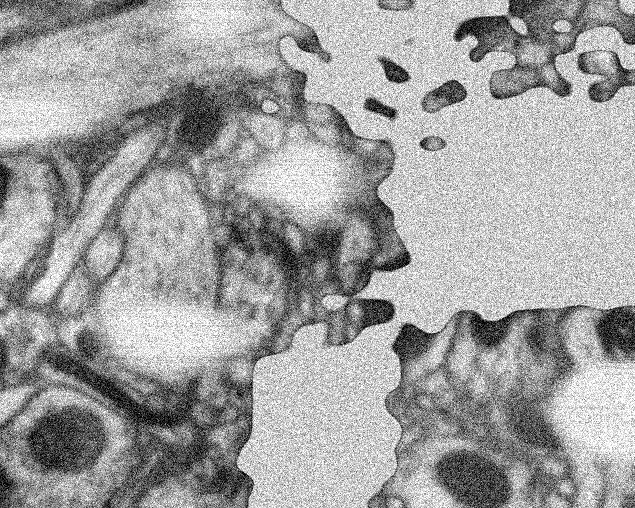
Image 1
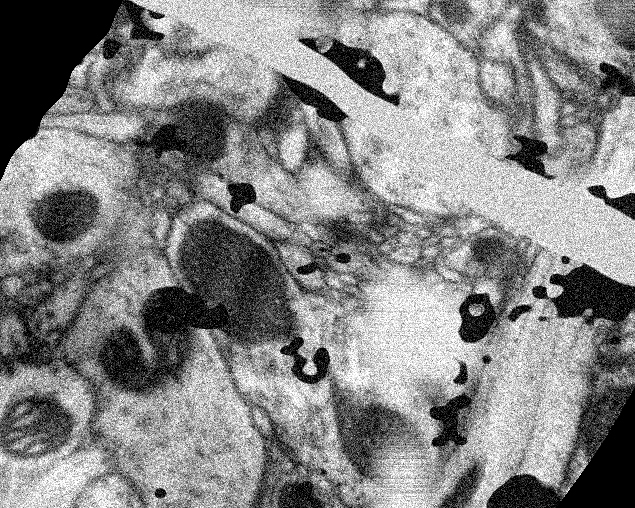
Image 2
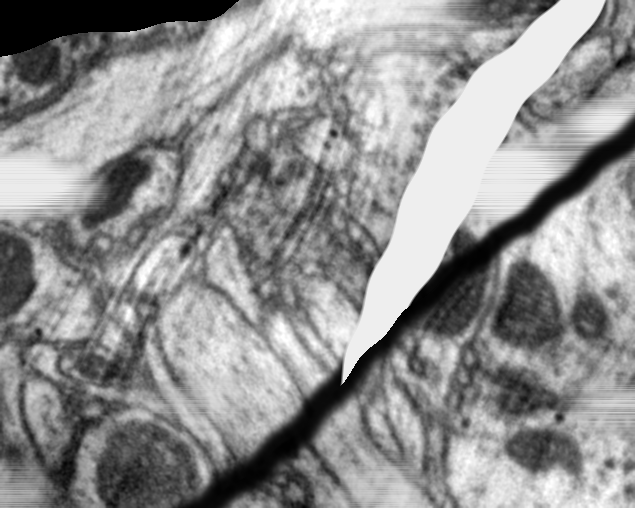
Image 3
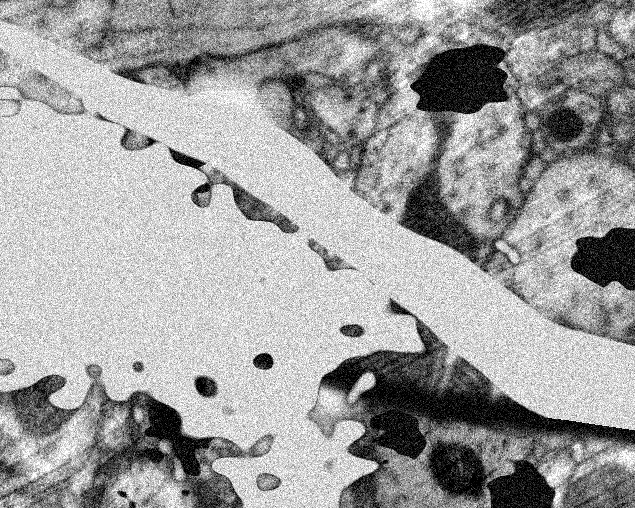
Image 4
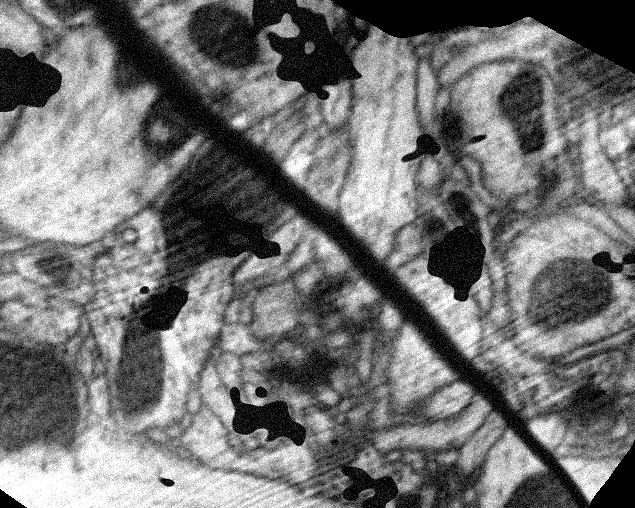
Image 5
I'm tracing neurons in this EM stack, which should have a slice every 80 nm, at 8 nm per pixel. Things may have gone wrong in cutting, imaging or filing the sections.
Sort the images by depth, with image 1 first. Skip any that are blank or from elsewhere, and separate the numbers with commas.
1, 2, 5, 4, 3

